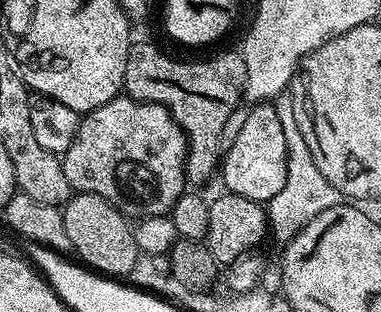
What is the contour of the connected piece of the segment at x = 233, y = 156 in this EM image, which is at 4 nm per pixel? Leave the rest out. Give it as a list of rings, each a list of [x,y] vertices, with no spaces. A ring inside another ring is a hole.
[[[272,102],[259,103],[245,111],[243,129],[239,129],[220,160],[219,179],[220,175],[228,194],[247,197],[262,205],[283,189],[287,182],[287,140],[283,138],[279,113]]]

